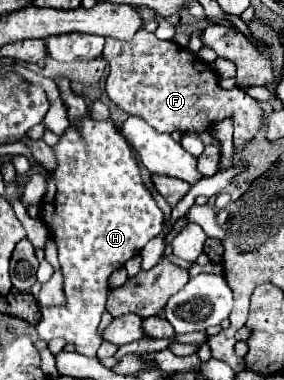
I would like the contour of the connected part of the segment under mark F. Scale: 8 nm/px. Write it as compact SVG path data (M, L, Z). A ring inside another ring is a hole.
M139 30L133 40L107 40L103 56L107 58L111 72L107 78L107 94L109 98L123 108L125 112L143 118L149 126L153 126L157 132L173 132L175 128L179 128L181 132L199 132L205 144L217 144L211 136L211 124L223 118L233 118L235 122L235 148L243 148L243 144L247 144L257 130L263 124L263 110L259 108L257 100L253 100L251 96L247 96L241 88L231 88L231 90L223 90L217 84L217 76L213 74L211 66L201 62L195 54L191 54L187 48L165 40L159 40L155 34L147 32L147 30Z

